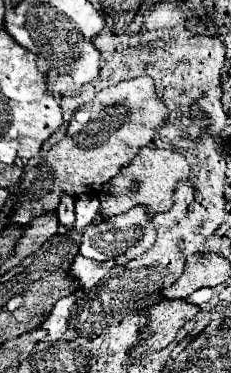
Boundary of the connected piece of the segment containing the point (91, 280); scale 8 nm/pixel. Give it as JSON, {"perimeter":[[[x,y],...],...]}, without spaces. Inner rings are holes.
{"perimeter":[[[76,256],[70,268],[70,274],[76,276],[82,282],[82,288],[88,292],[115,266],[113,260],[98,262],[84,256]]]}

